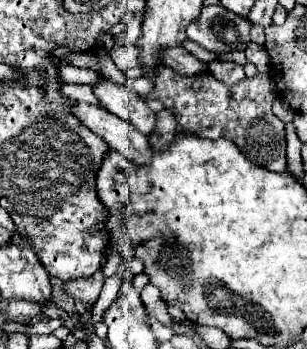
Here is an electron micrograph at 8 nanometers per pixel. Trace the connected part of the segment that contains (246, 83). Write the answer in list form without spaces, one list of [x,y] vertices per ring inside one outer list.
[[[166,66],[154,68],[156,88],[162,88],[162,104],[176,112],[178,128],[192,130],[202,138],[228,138],[246,158],[272,172],[284,172],[286,164],[286,136],[284,124],[272,112],[272,100],[276,96],[274,78],[258,72],[252,78],[244,78],[236,86],[228,86],[216,80],[210,72],[196,76],[178,76]]]

